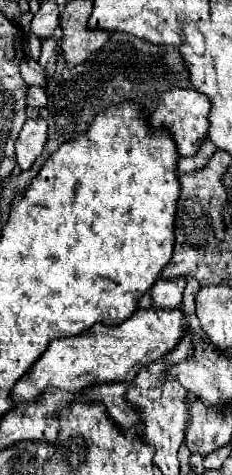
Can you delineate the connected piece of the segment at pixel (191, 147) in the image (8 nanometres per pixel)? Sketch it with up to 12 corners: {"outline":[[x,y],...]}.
{"outline":[[193,88],[161,96],[151,124],[193,156],[207,134],[211,100]]}

